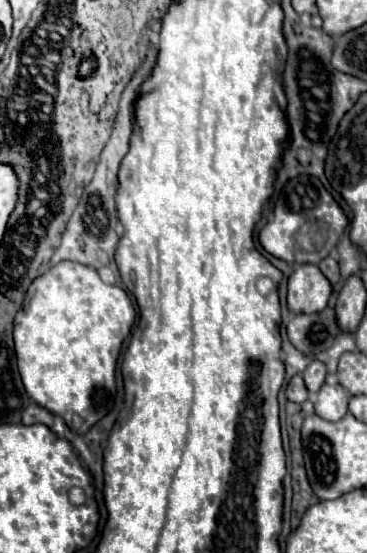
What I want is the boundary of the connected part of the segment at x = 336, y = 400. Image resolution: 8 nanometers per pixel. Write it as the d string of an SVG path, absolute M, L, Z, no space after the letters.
M324 384L316 394L316 414L328 422L342 420L348 414L350 394L340 384Z

